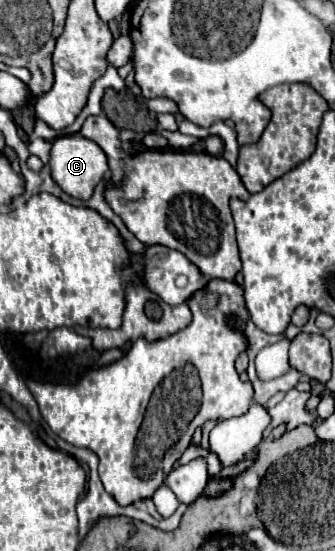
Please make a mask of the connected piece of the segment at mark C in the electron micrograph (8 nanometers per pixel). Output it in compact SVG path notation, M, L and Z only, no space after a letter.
M72 134L72 136L64 136L64 138L54 140L52 152L50 152L50 168L52 168L52 178L56 180L56 184L68 196L78 198L78 200L88 200L92 196L96 184L110 170L104 150L96 142L92 142L80 134Z

